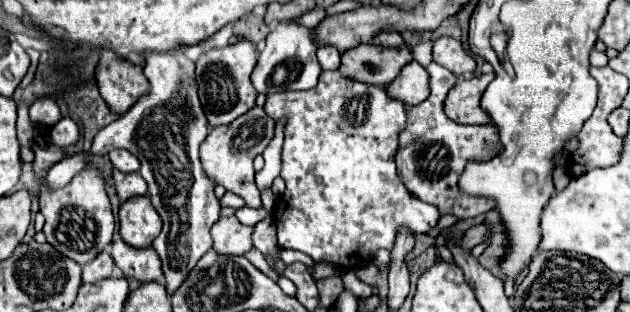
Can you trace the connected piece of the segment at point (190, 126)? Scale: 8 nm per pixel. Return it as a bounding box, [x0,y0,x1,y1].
[92,49,222,295]

